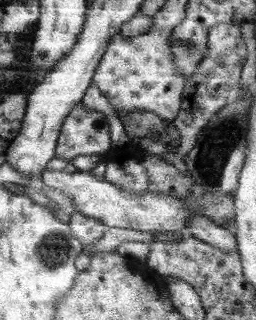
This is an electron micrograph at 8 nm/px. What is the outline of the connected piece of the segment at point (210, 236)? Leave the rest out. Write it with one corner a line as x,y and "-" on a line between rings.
206,216
191,217
184,234
190,234
222,249
234,249
238,246
238,238
233,232
219,226

